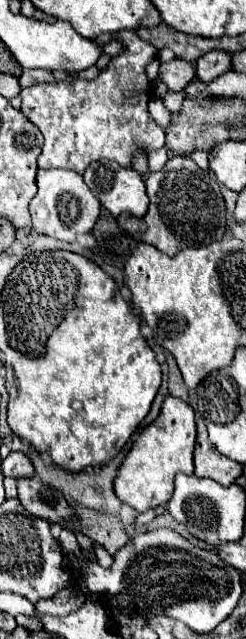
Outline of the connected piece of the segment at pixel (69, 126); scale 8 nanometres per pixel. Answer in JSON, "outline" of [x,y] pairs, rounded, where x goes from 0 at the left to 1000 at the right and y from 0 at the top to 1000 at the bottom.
{"outline":[[[496,45],[488,52],[463,52],[463,61],[496,67],[496,83],[455,89],[447,99],[382,121],[382,124],[317,124],[317,121],[268,121],[252,127],[220,130],[146,130],[138,136],[89,139],[89,177],[171,205],[179,211],[179,230],[154,246],[163,264],[285,264],[309,271],[341,271],[350,261],[374,252],[398,249],[455,249],[488,255],[496,261],[537,261],[537,249],[561,236],[585,243],[650,233],[675,221],[675,211],[659,199],[610,183],[602,177],[602,158],[618,146],[618,127],[593,117],[593,102],[634,92],[642,77],[610,67],[577,64],[553,49]]]}

